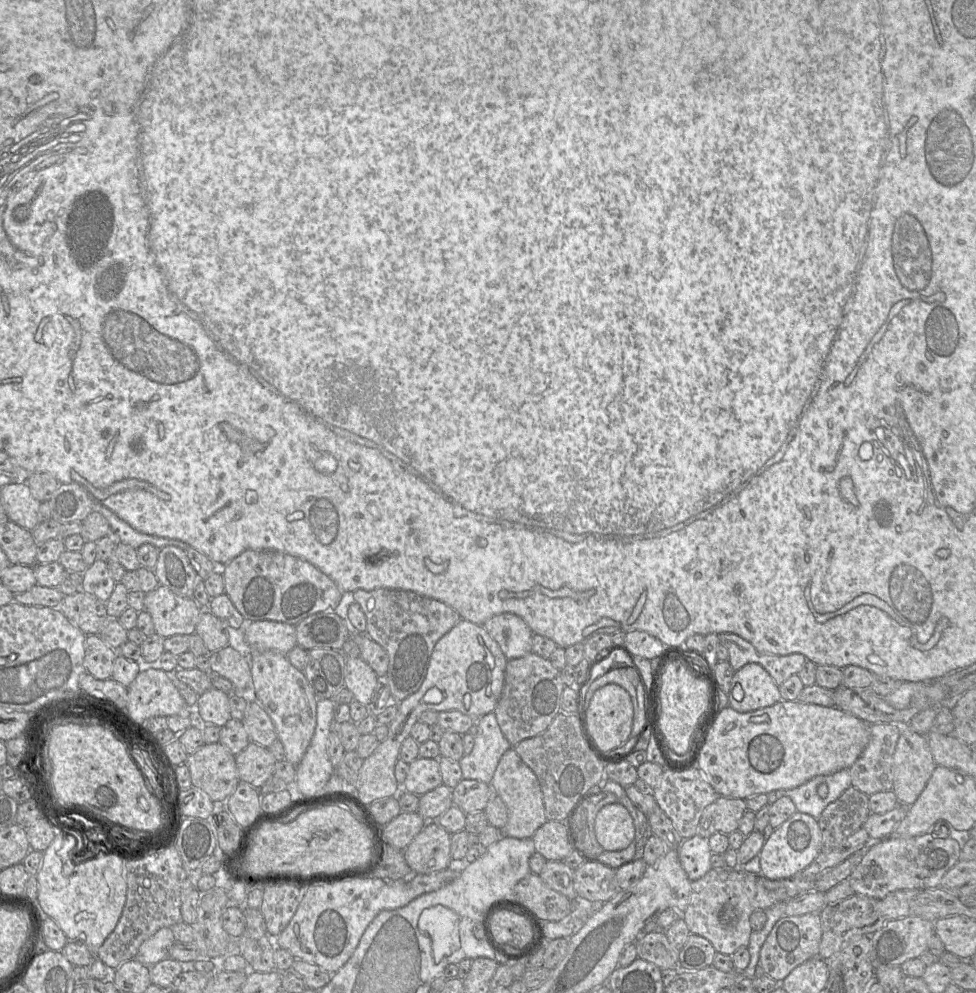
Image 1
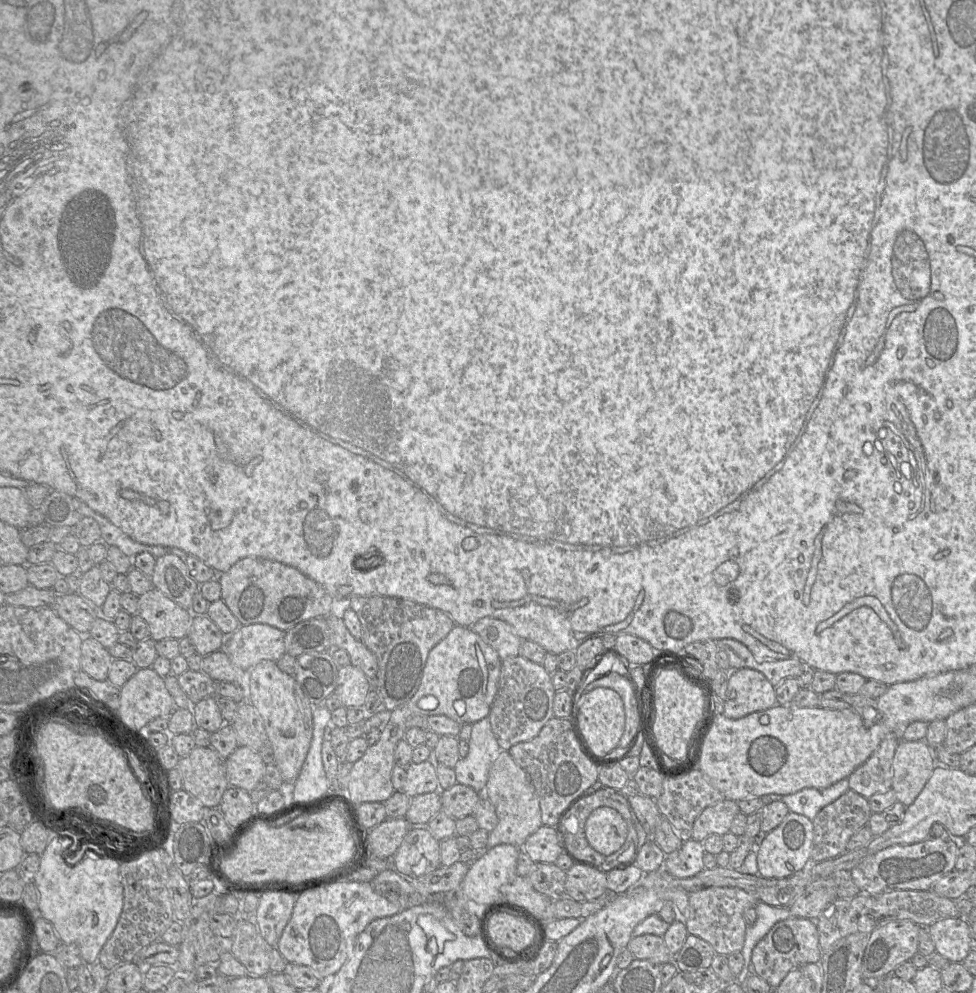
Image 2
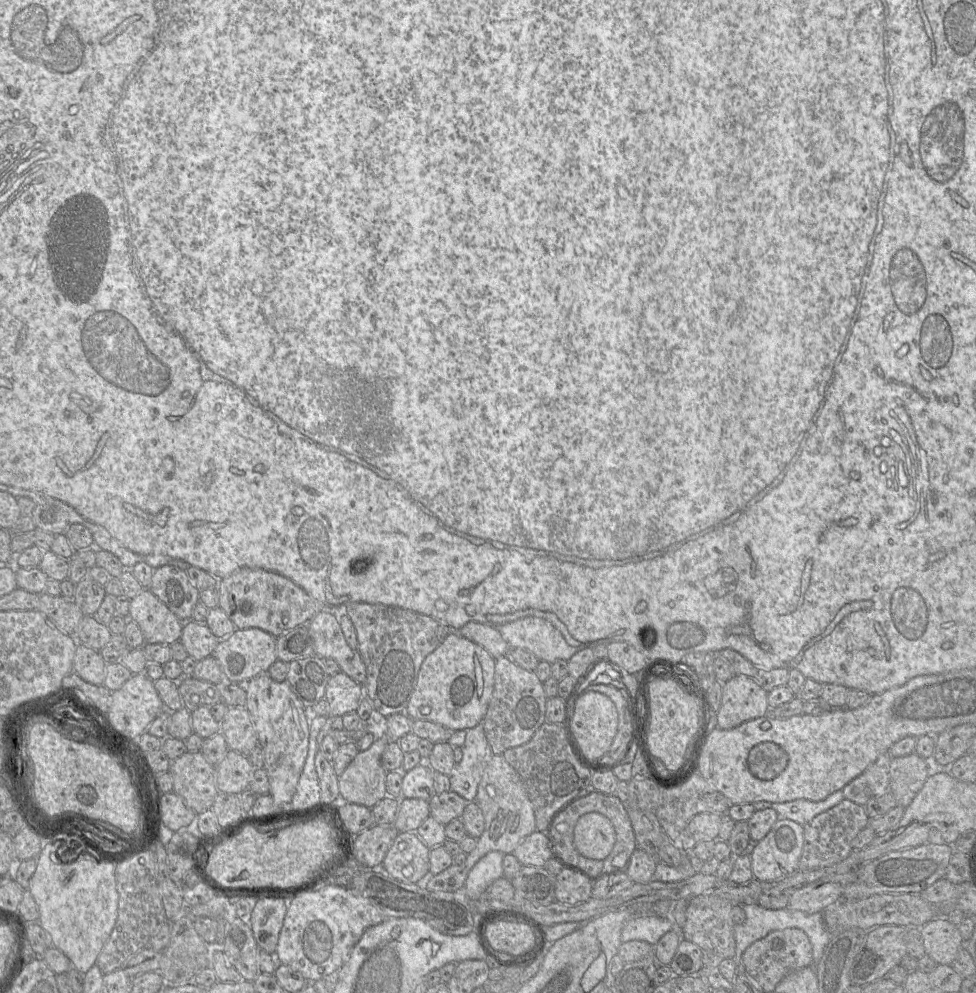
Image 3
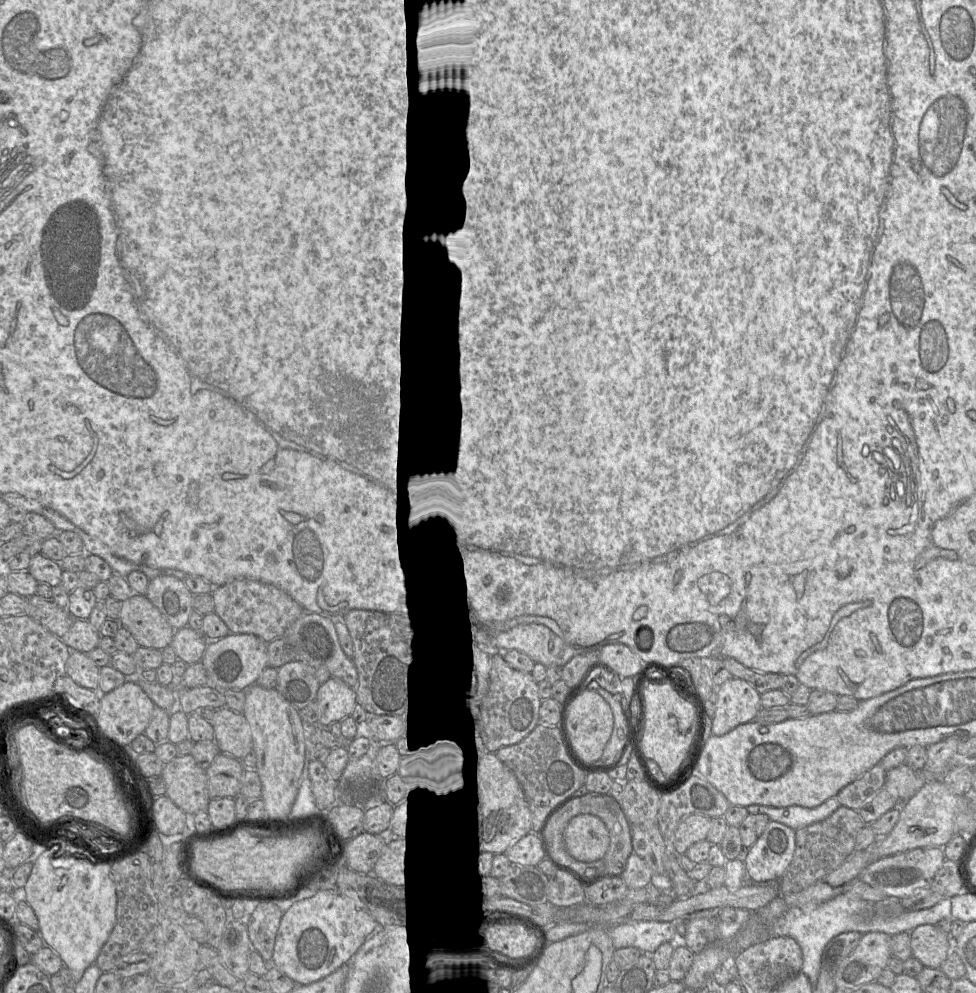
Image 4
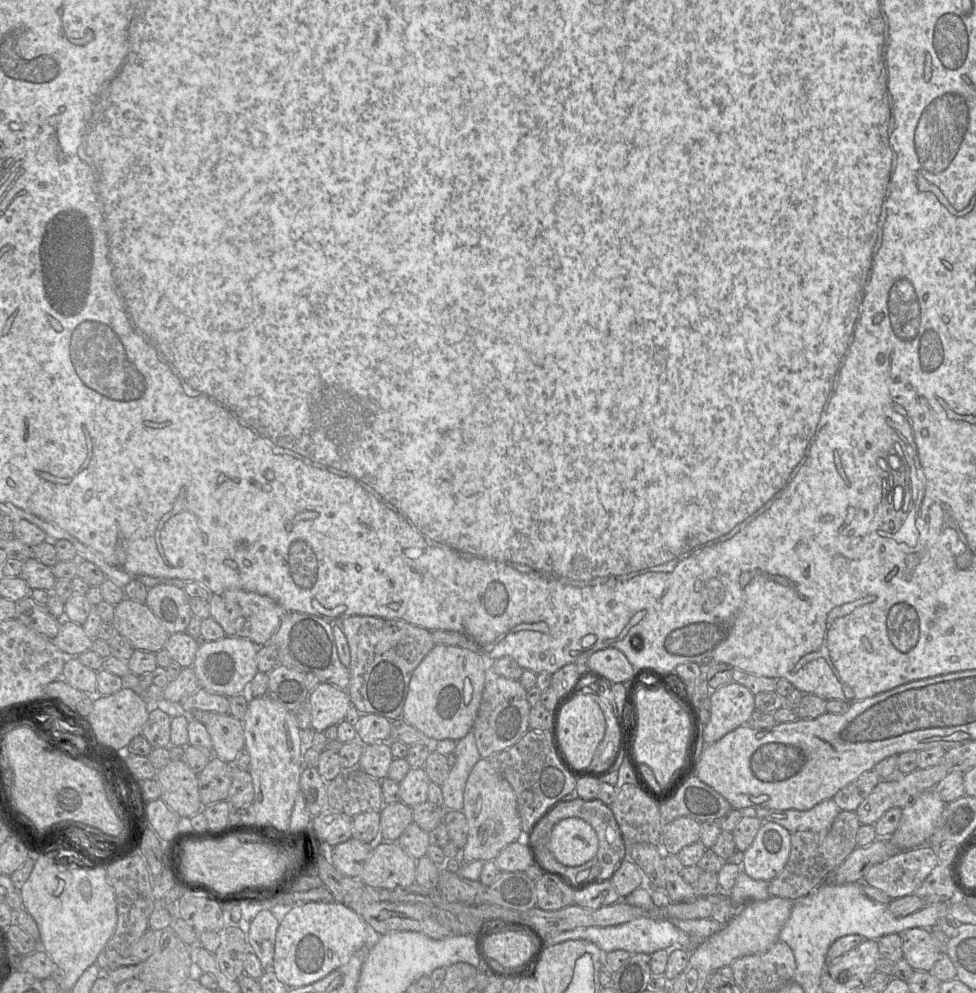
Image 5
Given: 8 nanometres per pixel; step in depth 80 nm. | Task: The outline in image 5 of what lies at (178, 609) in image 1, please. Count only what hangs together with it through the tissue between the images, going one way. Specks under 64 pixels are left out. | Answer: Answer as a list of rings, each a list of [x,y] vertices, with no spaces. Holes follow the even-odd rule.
[[[126,597],[114,605],[114,618],[111,623],[134,650],[157,653],[164,648],[170,636],[146,603]]]

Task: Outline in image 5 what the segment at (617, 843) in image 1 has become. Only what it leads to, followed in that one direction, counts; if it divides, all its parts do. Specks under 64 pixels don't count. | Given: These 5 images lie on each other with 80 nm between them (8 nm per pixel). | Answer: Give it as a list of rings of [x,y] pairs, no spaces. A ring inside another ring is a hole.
[[[571,817],[559,821],[551,830],[549,849],[564,866],[580,866],[597,856],[598,837],[590,824]]]

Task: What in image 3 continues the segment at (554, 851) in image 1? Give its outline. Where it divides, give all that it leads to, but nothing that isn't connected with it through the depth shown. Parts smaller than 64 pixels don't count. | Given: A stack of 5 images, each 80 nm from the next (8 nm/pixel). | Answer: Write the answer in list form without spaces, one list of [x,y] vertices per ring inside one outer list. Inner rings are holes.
[[[535,831],[525,839],[511,853],[522,865],[544,866],[554,857],[552,843],[546,832]]]

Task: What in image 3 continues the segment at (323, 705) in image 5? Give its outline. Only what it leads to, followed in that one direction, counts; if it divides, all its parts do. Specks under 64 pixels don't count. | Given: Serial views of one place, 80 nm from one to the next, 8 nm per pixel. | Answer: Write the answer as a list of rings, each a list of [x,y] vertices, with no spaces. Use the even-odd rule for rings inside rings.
[[[342,671],[336,673],[327,683],[324,698],[329,704],[329,717],[356,711],[363,696],[361,684]]]

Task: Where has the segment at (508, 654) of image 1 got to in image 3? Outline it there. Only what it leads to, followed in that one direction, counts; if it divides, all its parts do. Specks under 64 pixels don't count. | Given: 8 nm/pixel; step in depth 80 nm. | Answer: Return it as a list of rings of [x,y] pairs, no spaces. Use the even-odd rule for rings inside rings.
[[[468,622],[457,632],[482,646],[495,659],[505,656],[510,648],[498,629],[488,624]]]

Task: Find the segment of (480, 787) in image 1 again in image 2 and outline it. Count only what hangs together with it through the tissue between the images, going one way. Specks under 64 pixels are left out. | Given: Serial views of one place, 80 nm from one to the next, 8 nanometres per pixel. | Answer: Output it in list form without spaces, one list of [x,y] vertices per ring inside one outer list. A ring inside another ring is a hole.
[[[456,783],[447,790],[440,790],[441,811],[453,819],[473,815],[482,795],[467,785]]]

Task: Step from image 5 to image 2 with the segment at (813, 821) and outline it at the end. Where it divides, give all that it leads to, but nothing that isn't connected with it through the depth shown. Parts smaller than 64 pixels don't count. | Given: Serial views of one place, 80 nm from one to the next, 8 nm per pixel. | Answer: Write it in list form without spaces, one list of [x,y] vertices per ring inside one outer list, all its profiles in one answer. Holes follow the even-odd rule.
[[[848,778],[842,779],[825,789],[804,788],[794,794],[769,794],[761,797],[765,805],[774,801],[783,801],[791,812],[801,814],[811,821],[828,804],[834,802],[849,790]]]

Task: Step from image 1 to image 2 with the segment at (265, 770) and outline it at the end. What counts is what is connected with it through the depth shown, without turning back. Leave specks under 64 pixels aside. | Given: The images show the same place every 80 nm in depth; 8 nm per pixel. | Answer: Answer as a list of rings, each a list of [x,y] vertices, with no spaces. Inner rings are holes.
[[[239,746],[225,760],[226,777],[230,786],[250,792],[262,781],[266,764],[258,751]]]

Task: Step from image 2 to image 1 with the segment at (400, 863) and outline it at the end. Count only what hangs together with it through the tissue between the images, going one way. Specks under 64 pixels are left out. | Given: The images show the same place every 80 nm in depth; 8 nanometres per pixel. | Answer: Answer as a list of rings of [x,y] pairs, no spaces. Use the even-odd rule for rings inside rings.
[[[435,821],[424,828],[403,850],[404,858],[413,873],[430,874],[453,864],[450,854],[451,834]]]

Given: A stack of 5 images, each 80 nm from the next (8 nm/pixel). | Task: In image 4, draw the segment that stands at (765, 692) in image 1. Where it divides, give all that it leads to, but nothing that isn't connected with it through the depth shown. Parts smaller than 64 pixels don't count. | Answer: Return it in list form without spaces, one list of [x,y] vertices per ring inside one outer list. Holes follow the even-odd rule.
[[[732,678],[717,688],[711,733],[722,736],[741,724],[754,721],[762,709],[761,694],[747,681]]]

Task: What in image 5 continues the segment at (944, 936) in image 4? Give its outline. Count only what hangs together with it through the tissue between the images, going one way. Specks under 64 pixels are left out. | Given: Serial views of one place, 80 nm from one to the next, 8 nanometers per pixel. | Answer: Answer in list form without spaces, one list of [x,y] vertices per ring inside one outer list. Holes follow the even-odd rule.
[[[911,928],[899,934],[903,958],[914,970],[929,971],[942,952],[931,931],[926,928]]]

